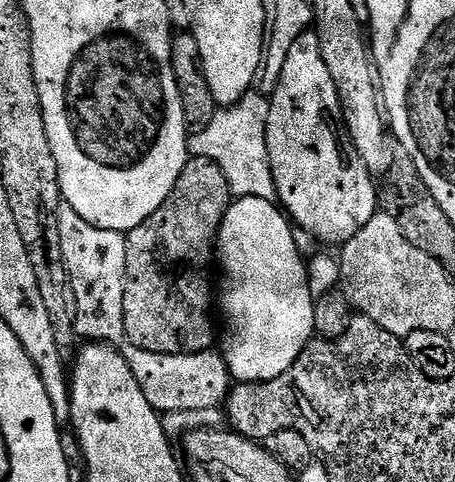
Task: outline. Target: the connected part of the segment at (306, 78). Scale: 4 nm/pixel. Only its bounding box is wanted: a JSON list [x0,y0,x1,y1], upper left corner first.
[266,31,378,246]

